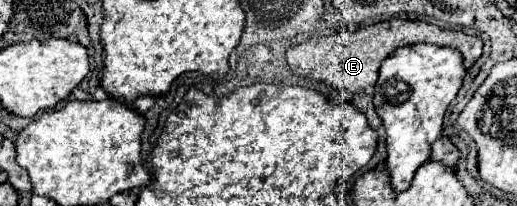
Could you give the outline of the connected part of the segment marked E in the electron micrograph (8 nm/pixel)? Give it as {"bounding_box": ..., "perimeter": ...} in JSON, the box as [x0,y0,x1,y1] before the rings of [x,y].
{"bounding_box":[286,19,484,93],"perimeter":[[[392,19],[392,21],[382,21],[376,25],[360,27],[358,31],[350,33],[348,29],[340,29],[332,35],[326,37],[316,37],[308,39],[300,45],[294,45],[286,53],[286,61],[290,69],[304,77],[304,79],[314,79],[322,81],[326,85],[334,85],[338,89],[346,89],[352,93],[366,91],[378,81],[378,69],[380,63],[398,47],[404,45],[414,45],[414,43],[436,43],[444,47],[454,47],[464,55],[464,65],[472,67],[476,59],[482,55],[484,41],[478,35],[470,35],[464,31],[454,31],[454,29],[442,29],[436,25],[430,25],[426,21],[402,21],[402,19]]]}

